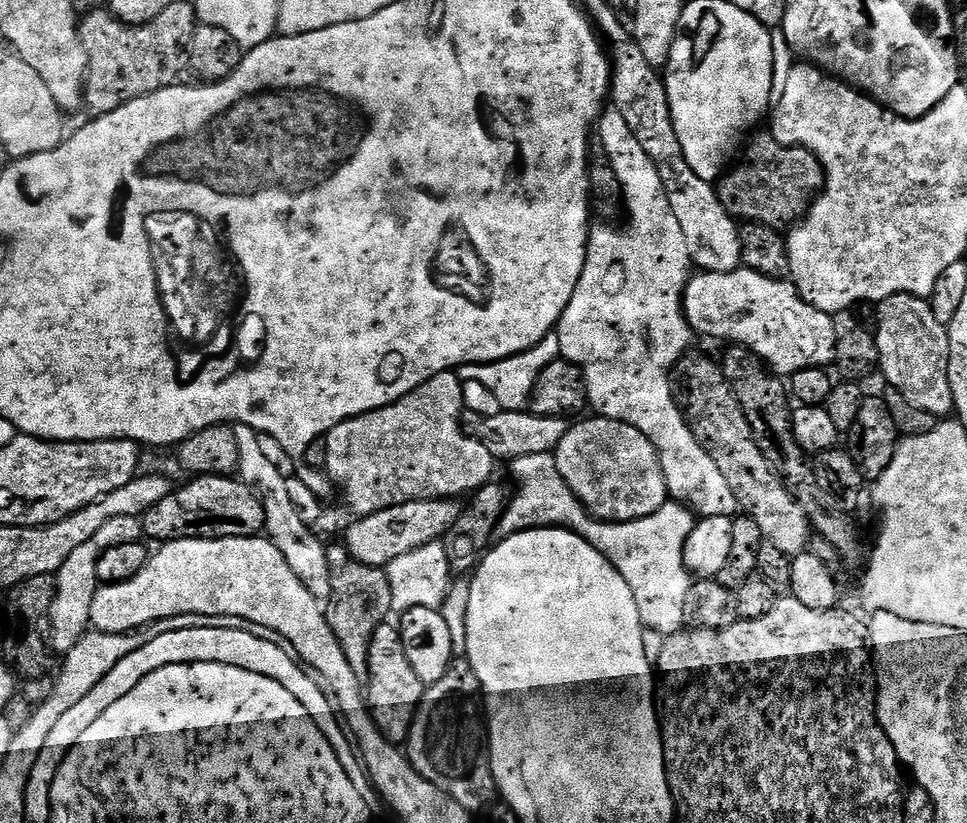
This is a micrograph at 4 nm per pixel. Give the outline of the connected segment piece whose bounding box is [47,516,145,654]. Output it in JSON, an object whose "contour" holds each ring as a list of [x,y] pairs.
{"contour":[[[141,517],[113,518],[110,522],[106,522],[106,526],[102,526],[102,530],[98,530],[98,534],[94,534],[94,538],[90,538],[84,545],[78,546],[78,550],[74,550],[74,554],[70,554],[70,558],[66,558],[66,562],[62,562],[60,569],[54,573],[56,593],[52,609],[48,612],[47,641],[53,653],[69,652],[90,630],[92,622],[90,602],[94,602],[96,589],[101,587],[98,578],[98,562],[102,558],[102,554],[106,554],[106,550],[110,550],[110,546],[122,546],[126,542],[143,541],[144,539],[144,522]]]}

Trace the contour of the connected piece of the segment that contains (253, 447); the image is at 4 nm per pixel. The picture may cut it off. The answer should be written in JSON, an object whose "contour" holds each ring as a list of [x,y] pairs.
{"contour":[[[245,424],[235,425],[235,429],[240,463],[238,476],[260,497],[262,510],[266,514],[264,532],[267,539],[271,540],[274,546],[278,546],[278,550],[282,550],[282,558],[286,558],[290,570],[298,574],[298,582],[302,582],[302,586],[306,586],[306,590],[310,590],[310,594],[314,594],[316,600],[327,601],[332,594],[332,571],[326,544],[312,533],[315,532],[313,525],[302,522],[302,517],[298,515],[298,509],[290,498],[289,477],[284,476],[282,470],[278,470],[278,466],[274,466],[266,459],[266,453],[258,442],[260,433]]]}

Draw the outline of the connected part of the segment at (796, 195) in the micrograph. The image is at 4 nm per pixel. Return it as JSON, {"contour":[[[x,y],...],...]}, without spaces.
{"contour":[[[771,134],[755,136],[747,141],[739,159],[720,177],[715,185],[716,193],[722,206],[726,206],[737,221],[777,230],[791,229],[792,225],[804,219],[808,208],[823,190],[824,167],[810,150],[779,144]]]}

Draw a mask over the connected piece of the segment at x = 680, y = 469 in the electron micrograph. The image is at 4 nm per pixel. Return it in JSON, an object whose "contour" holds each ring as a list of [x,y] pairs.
{"contour":[[[608,106],[600,113],[598,138],[606,150],[609,164],[614,166],[618,174],[626,205],[626,220],[628,216],[628,232],[621,236],[612,236],[608,240],[608,232],[604,228],[593,227],[589,231],[582,278],[578,278],[574,298],[570,298],[570,306],[566,306],[553,335],[544,336],[533,348],[527,348],[525,352],[519,352],[517,356],[505,360],[495,360],[489,364],[463,364],[458,375],[463,381],[482,382],[482,386],[487,386],[498,397],[501,411],[521,412],[531,405],[538,374],[542,374],[542,370],[546,370],[550,362],[563,356],[563,359],[578,365],[583,372],[588,386],[588,404],[593,413],[626,422],[642,430],[642,434],[646,434],[646,438],[654,442],[664,461],[664,470],[668,474],[668,494],[673,501],[677,500],[678,503],[693,508],[697,512],[695,515],[700,518],[732,516],[738,508],[734,490],[730,482],[726,482],[726,474],[718,470],[718,462],[710,458],[710,454],[692,433],[692,425],[688,423],[688,417],[684,415],[674,391],[676,363],[691,349],[688,347],[694,338],[692,325],[684,315],[682,299],[684,287],[694,275],[686,237],[682,234],[682,226],[678,226],[678,218],[674,218],[670,210],[670,202],[666,202],[662,178],[658,178],[658,170],[650,154],[642,150],[638,138],[634,138],[634,130],[626,126],[626,118],[622,118],[616,108]]]}

